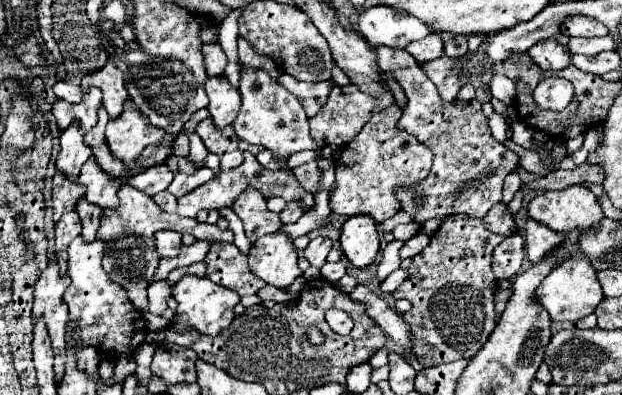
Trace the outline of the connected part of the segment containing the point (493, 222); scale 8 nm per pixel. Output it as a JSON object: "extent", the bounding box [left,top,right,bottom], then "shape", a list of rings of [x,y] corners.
{"extent":[483,204,517,236],"shape":[[[499,204],[499,206],[493,206],[487,216],[483,218],[483,226],[495,234],[501,234],[501,236],[511,236],[517,232],[517,226],[515,226],[515,220],[513,220],[513,214],[509,212],[507,204]]]}

